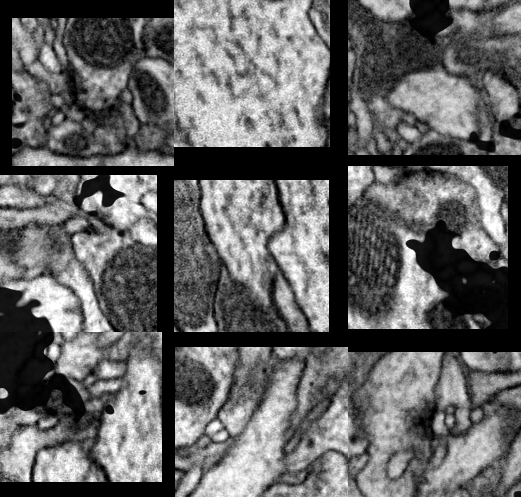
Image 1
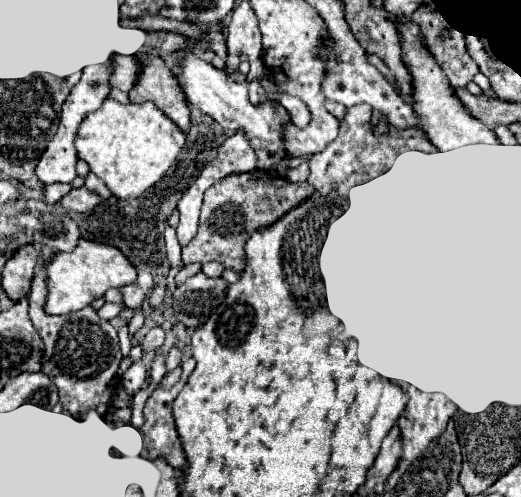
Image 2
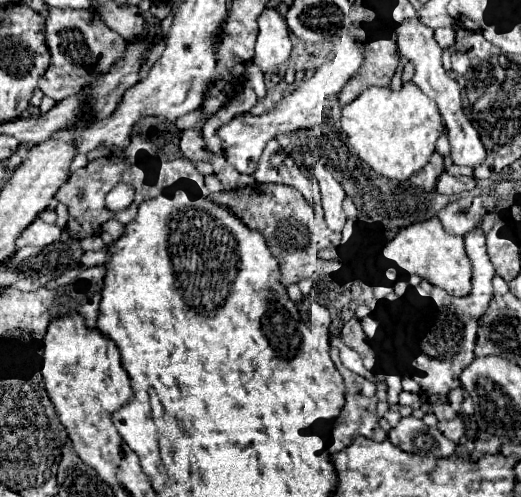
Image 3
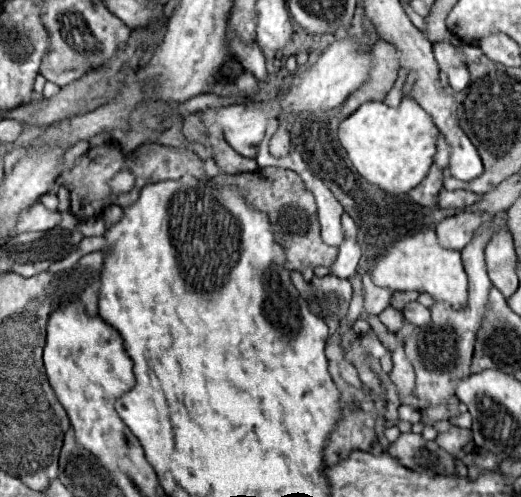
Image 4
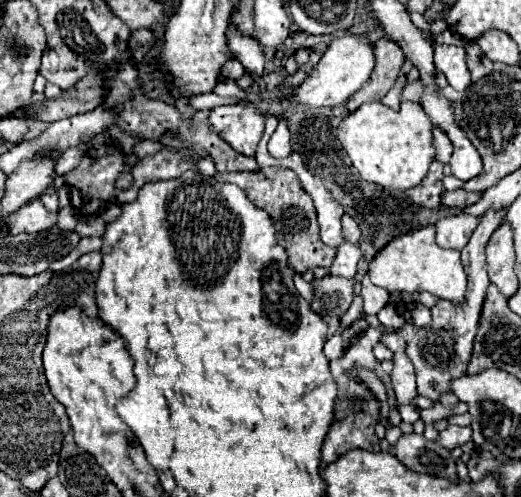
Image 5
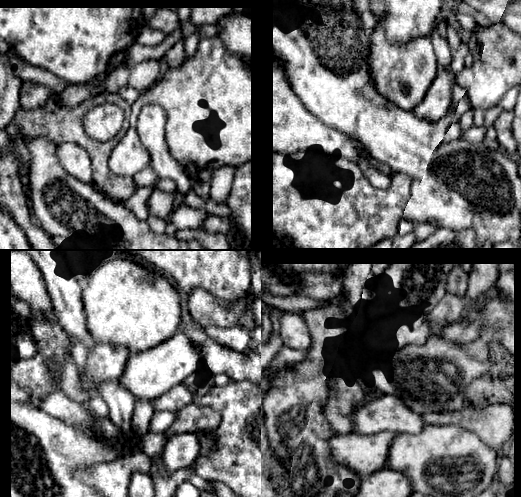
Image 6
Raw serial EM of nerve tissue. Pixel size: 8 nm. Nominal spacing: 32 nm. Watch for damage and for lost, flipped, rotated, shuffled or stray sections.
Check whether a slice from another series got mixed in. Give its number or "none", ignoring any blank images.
6

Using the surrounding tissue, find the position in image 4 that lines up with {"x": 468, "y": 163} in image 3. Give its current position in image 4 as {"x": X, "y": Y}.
{"x": 466, "y": 178}

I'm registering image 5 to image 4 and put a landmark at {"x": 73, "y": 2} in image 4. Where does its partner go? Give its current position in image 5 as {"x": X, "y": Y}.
{"x": 73, "y": 2}

